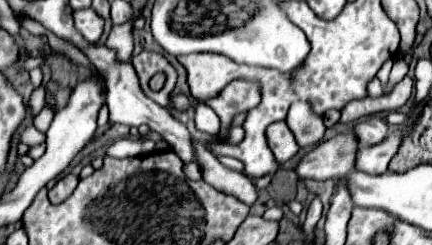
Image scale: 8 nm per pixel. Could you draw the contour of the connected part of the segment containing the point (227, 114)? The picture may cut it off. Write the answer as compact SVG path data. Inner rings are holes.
M236 79L218 97L210 99L208 105L218 113L220 121L222 121L222 129L220 129L222 141L228 137L232 117L236 113L244 113L244 111L256 107L260 103L260 97L262 95L260 95L258 83L246 81L246 79Z

